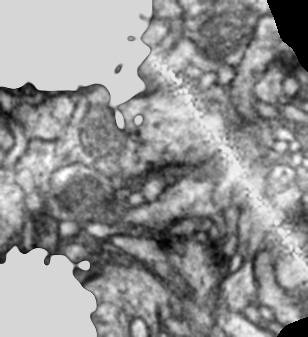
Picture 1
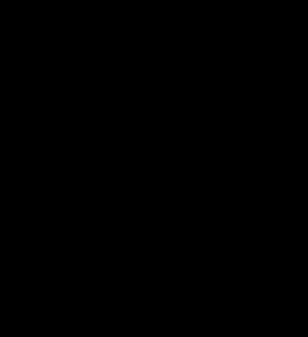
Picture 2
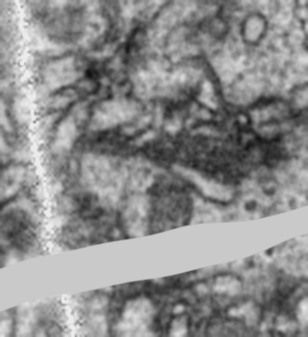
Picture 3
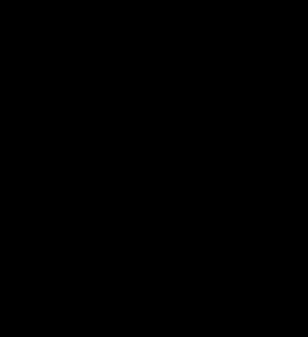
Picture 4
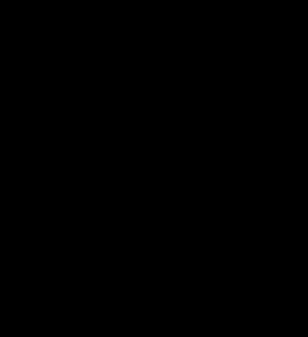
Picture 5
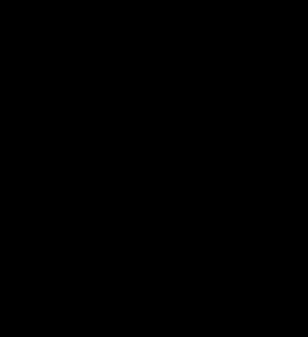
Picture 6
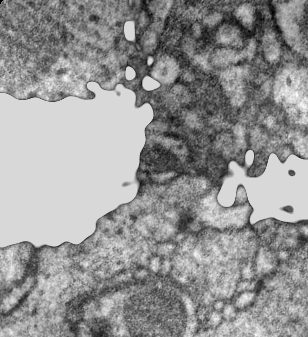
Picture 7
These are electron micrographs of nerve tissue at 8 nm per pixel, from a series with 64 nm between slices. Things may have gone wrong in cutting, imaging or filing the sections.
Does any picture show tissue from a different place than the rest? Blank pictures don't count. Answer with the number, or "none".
none

